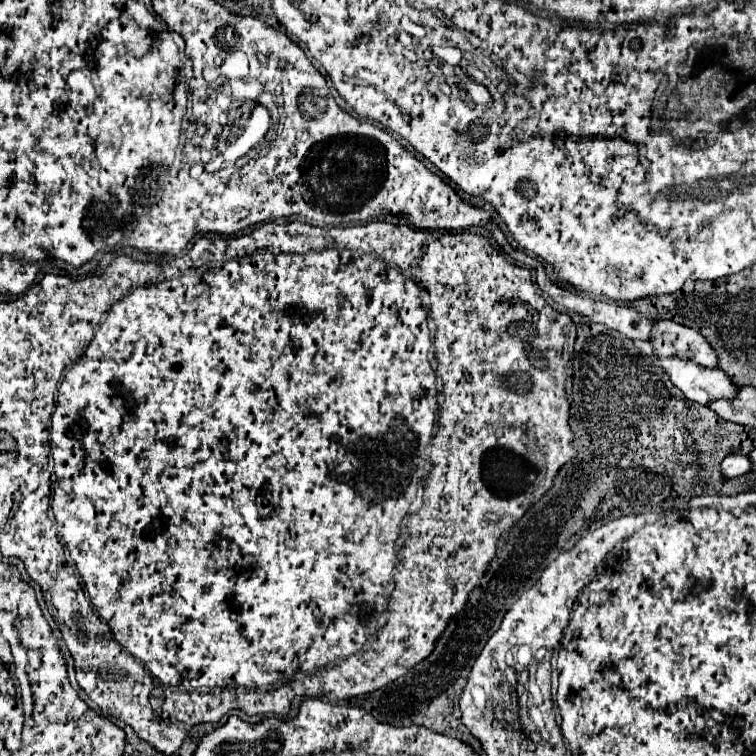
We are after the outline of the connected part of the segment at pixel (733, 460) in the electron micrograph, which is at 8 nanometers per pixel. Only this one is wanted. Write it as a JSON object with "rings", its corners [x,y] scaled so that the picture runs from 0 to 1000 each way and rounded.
{"rings":[[[962,602],[954,610],[954,628],[959,634],[970,634],[978,628],[985,628],[988,623],[993,623],[993,610],[988,602]]]}

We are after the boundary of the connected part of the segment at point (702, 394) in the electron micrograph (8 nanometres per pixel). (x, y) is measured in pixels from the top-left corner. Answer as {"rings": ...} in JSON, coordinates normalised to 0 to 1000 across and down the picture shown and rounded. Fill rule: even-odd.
{"rings":[[[864,472],[864,480],[885,496],[888,507],[898,512],[911,530],[933,536],[951,525],[967,528],[972,520],[972,509],[959,499],[959,493],[954,493],[954,488],[935,488],[919,478],[898,472]]]}

